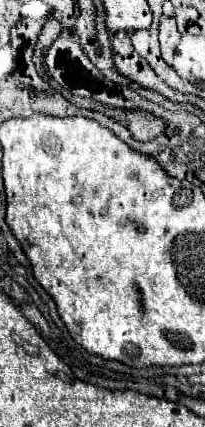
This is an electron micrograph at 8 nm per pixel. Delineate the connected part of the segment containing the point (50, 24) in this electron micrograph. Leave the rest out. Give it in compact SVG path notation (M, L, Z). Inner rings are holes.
M49 17L45 27L43 27L43 31L41 31L41 35L39 35L39 41L37 41L37 47L35 47L35 55L33 55L33 63L35 63L37 71L39 71L39 75L49 79L49 81L51 81L51 77L47 75L47 69L45 69L45 53L51 47L51 43L55 43L55 39L59 37L61 31L63 31L61 23L55 17Z

